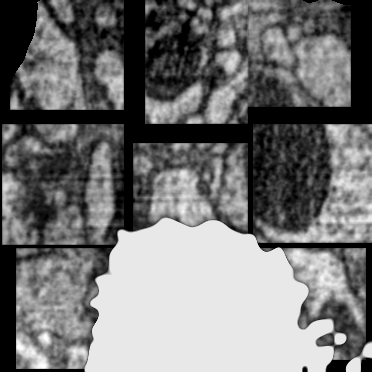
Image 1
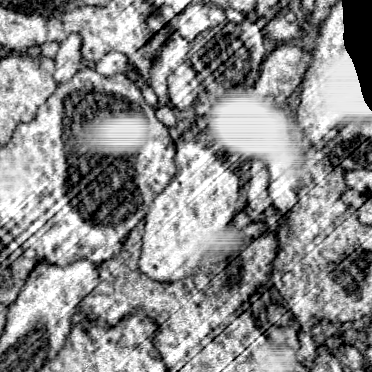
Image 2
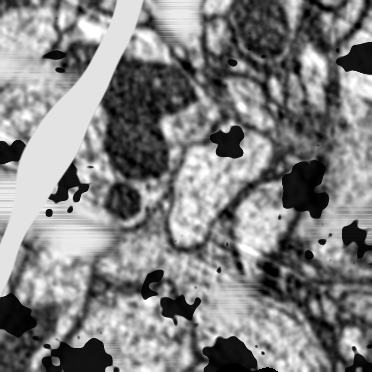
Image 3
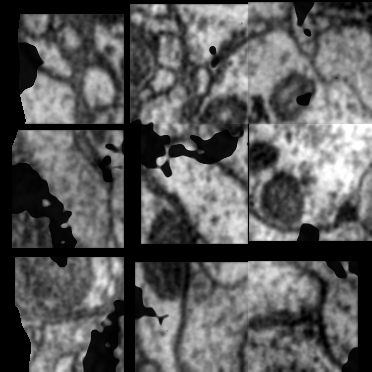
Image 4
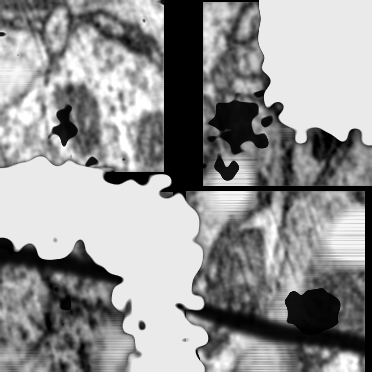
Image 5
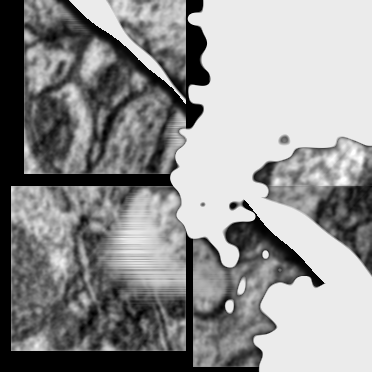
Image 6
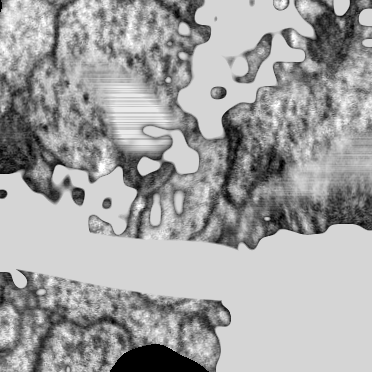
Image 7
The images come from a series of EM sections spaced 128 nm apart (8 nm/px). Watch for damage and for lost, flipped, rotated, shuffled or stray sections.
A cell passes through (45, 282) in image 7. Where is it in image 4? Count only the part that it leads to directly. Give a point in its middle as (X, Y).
(261, 285)

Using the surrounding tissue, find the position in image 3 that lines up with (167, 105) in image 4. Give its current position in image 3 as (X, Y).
(236, 83)

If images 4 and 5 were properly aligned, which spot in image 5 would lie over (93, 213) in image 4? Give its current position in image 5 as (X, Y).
(306, 228)

